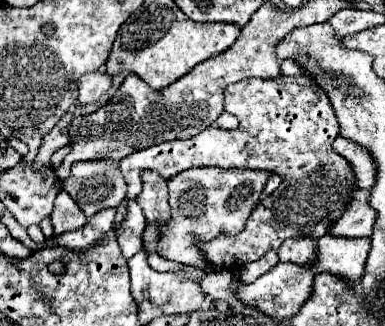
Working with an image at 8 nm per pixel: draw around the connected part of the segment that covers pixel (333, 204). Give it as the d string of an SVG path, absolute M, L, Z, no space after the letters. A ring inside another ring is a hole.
M308 75L242 79L224 91L224 111L240 119L240 127L236 131L210 127L198 133L194 139L168 141L124 157L120 169L128 181L128 197L136 199L142 193L136 201L144 209L146 221L164 221L170 217L166 179L192 167L268 169L270 173L278 173L282 177L282 185L254 207L246 229L240 235L216 237L214 241L202 245L202 251L220 269L240 269L242 265L260 259L268 249L278 249L280 245L280 261L298 263L304 267L314 263L316 239L312 237L322 237L328 233L330 225L348 205L350 193L356 189L350 167L332 149L332 141L339 135L339 124L328 96Z

